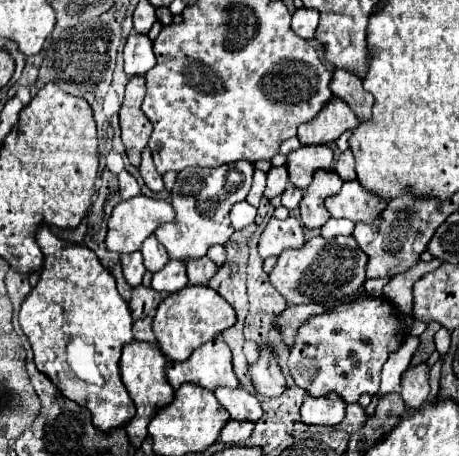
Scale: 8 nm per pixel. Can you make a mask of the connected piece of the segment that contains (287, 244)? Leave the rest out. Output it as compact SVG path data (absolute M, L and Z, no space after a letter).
M288 216L286 220L270 218L262 236L258 250L262 250L262 258L278 256L288 248L302 248L306 242L304 238L304 226L294 216Z

